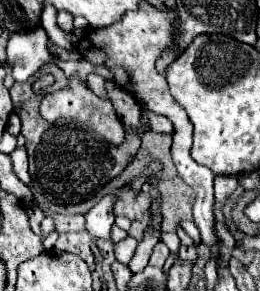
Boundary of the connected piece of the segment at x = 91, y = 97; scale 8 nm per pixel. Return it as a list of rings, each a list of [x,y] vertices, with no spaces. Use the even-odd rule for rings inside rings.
[[[76,77],[70,79],[70,87],[68,87],[68,89],[62,89],[62,91],[44,95],[44,99],[42,99],[42,103],[40,103],[40,115],[42,115],[46,121],[50,121],[50,123],[66,117],[66,119],[89,126],[89,128],[98,133],[100,137],[104,137],[106,141],[115,145],[119,145],[124,141],[124,128],[112,103],[107,100],[102,100],[91,91],[88,91]]]

